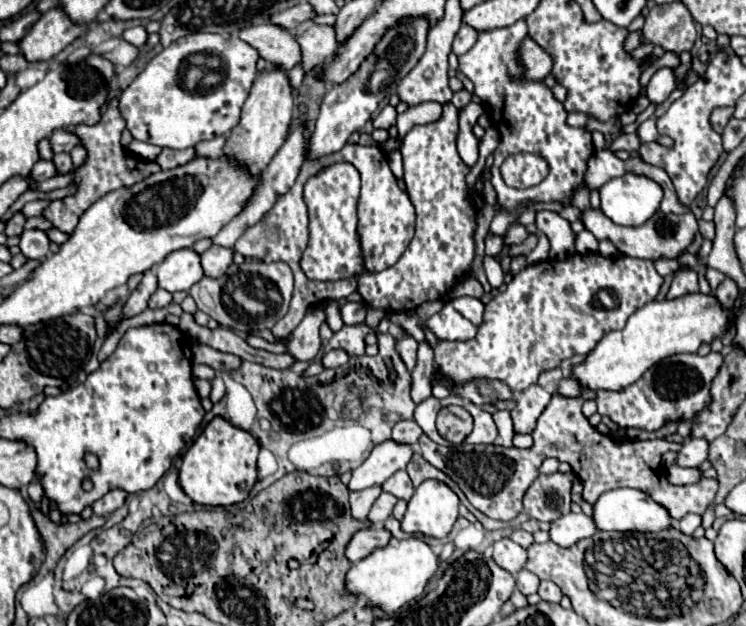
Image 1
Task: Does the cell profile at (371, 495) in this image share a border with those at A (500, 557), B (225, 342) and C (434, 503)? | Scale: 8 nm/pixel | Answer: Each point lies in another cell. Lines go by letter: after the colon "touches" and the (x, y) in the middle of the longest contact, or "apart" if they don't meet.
A: apart
B: apart
C: apart

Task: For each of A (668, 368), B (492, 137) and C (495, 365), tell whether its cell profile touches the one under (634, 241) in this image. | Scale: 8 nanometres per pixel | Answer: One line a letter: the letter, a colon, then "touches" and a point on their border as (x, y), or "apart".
A: apart
B: apart
C: touches (638, 257)

